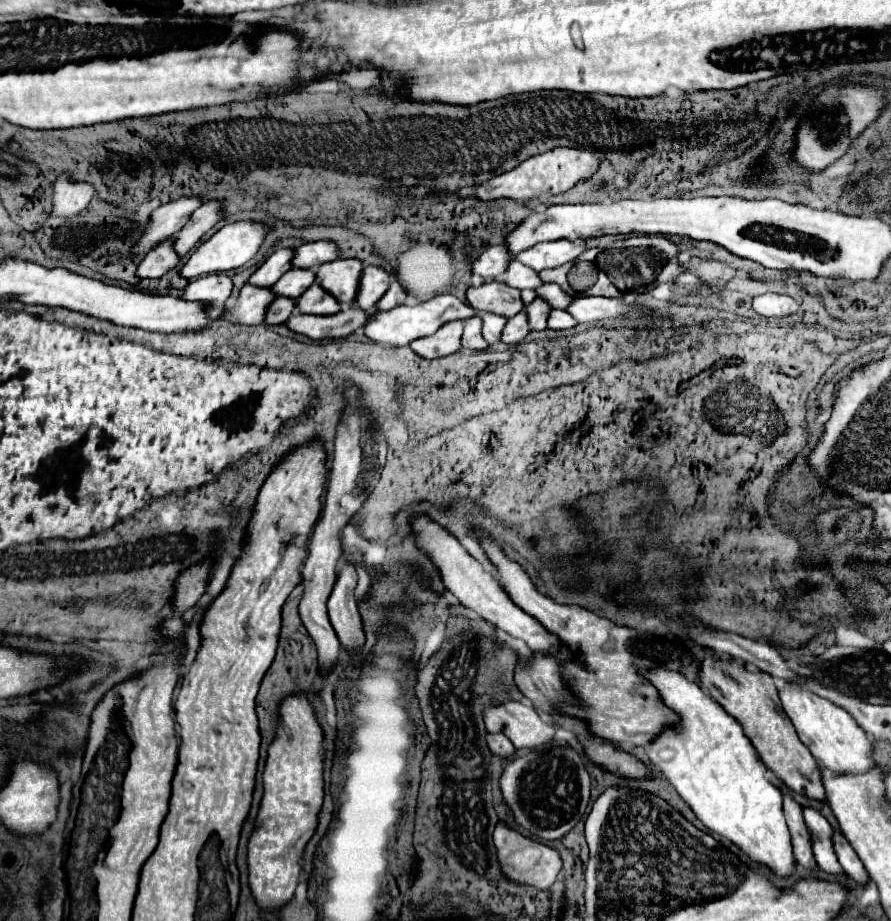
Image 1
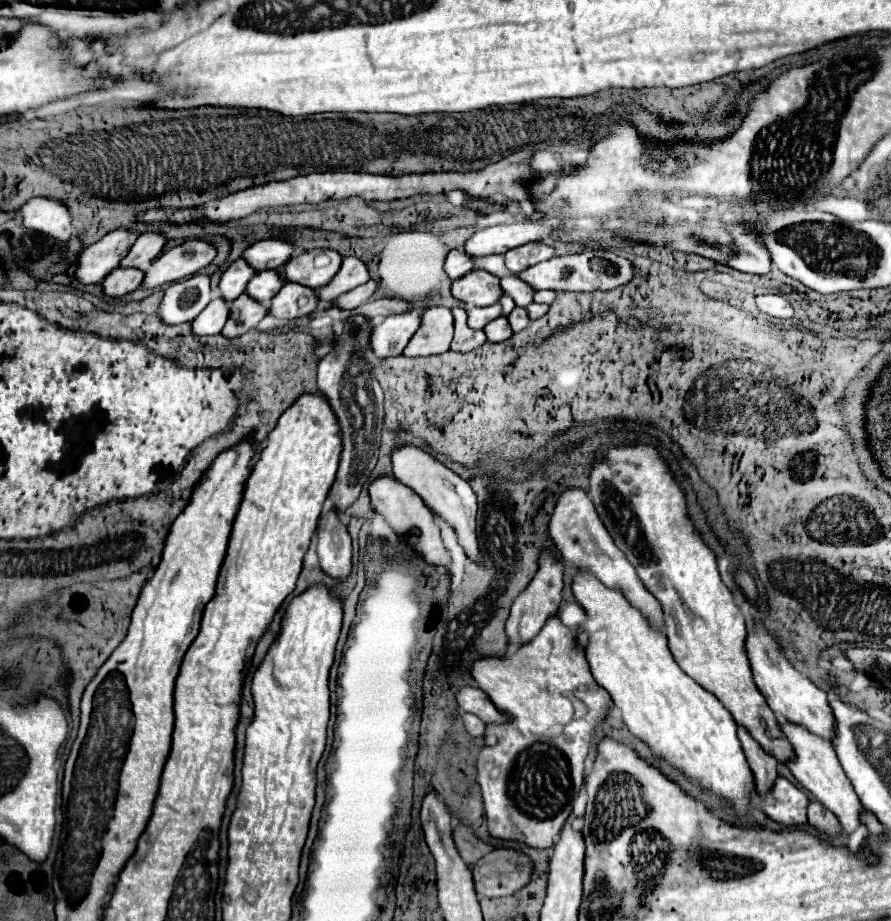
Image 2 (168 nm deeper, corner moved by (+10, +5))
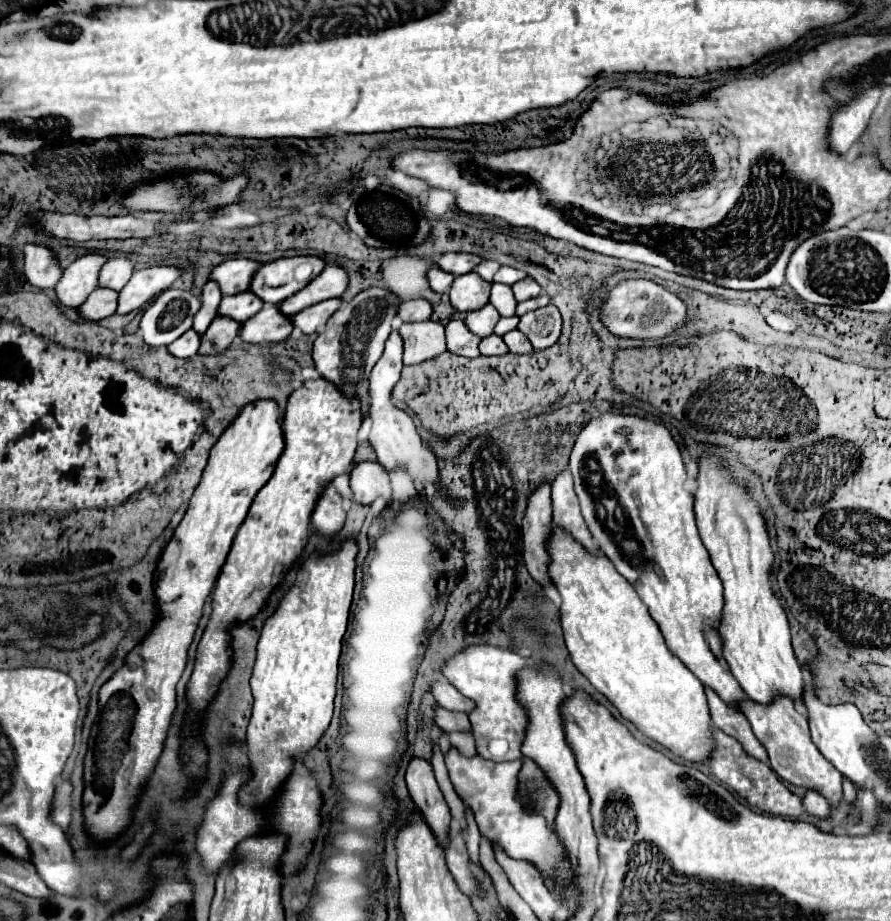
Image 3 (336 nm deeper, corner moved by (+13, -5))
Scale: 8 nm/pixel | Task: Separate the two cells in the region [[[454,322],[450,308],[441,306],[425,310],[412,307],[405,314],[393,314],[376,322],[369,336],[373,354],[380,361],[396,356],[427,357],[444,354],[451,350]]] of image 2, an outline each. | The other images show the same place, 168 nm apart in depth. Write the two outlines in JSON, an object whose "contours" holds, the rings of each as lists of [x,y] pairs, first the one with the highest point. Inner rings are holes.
{"contours":[[[[441,306],[423,311],[418,330],[411,336],[403,356],[427,357],[451,350],[454,322],[450,308]]],[[[412,307],[405,314],[393,314],[376,322],[369,336],[373,354],[380,361],[403,355],[421,321],[423,309]]]]}

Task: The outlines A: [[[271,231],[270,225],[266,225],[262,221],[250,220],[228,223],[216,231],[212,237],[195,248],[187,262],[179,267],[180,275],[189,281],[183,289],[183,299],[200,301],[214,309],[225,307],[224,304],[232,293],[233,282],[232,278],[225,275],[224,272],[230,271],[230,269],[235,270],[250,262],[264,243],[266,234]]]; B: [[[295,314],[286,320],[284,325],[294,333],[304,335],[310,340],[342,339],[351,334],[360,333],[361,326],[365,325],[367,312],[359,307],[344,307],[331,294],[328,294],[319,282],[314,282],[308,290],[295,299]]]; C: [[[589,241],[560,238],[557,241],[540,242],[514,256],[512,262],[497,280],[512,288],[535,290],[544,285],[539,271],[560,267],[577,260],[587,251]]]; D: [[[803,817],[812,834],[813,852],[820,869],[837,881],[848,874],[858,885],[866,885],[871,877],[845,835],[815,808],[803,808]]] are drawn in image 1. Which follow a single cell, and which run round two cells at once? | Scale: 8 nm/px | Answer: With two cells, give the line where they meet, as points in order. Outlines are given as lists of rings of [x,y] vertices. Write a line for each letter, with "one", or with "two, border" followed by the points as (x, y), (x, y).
A: two, border (223, 272), (206, 273), (189, 281)
B: two, border (344, 307), (334, 314), (296, 313)
C: two, border (514, 256), (517, 260), (538, 272)
D: two, border (834, 827), (832, 830), (833, 846), (837, 861), (847, 873)

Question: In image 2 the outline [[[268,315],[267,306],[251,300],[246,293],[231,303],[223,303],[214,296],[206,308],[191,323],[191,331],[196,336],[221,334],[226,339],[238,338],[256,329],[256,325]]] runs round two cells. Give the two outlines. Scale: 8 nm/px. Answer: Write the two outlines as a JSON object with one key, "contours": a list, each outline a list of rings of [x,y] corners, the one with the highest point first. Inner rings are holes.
{"contours":[[[[246,293],[238,296],[236,300],[229,303],[229,306],[230,313],[220,332],[221,336],[225,336],[226,339],[238,338],[238,336],[256,329],[256,325],[268,315],[267,306],[251,300]]],[[[215,295],[206,308],[192,321],[192,333],[204,337],[220,334],[228,313],[230,313],[229,303],[223,303],[223,300]]]]}

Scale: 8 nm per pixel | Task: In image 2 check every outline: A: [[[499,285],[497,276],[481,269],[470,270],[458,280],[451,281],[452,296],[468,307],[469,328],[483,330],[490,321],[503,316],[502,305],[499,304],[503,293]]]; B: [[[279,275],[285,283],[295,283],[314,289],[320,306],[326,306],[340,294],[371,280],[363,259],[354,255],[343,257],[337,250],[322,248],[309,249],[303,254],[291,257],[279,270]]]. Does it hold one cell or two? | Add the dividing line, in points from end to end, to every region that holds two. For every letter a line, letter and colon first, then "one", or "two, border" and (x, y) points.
A: two, border (498, 302), (495, 301), (489, 305), (482, 306), (467, 306)
B: two, border (343, 257), (333, 277), (325, 284), (314, 289)

